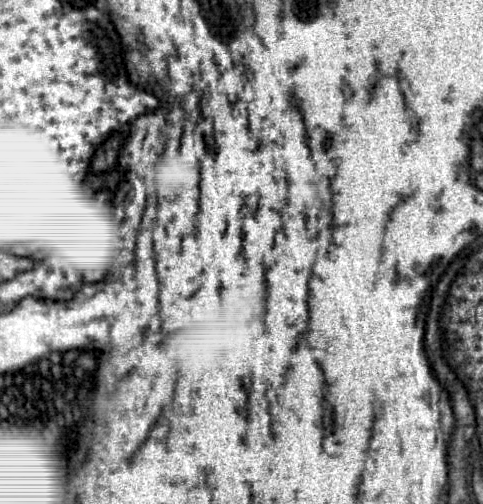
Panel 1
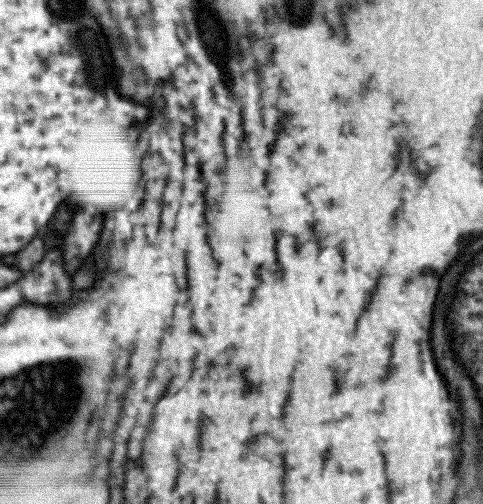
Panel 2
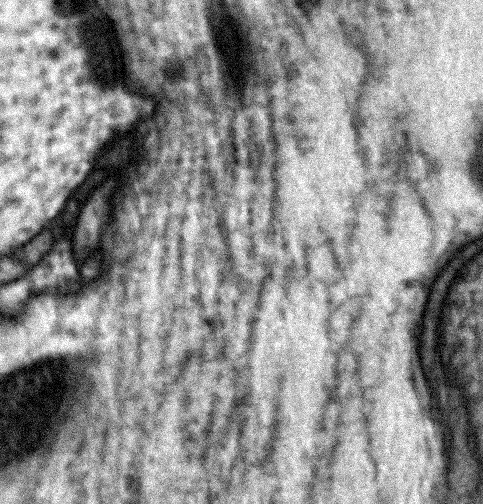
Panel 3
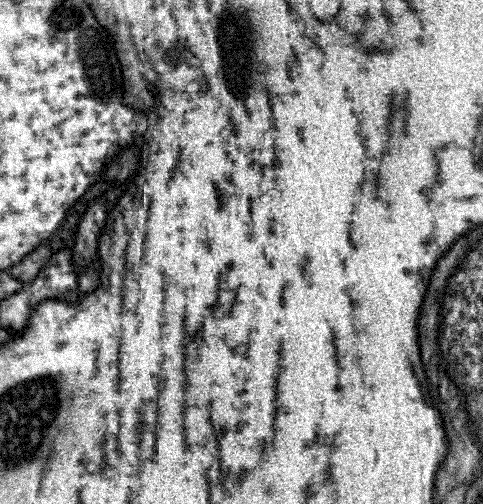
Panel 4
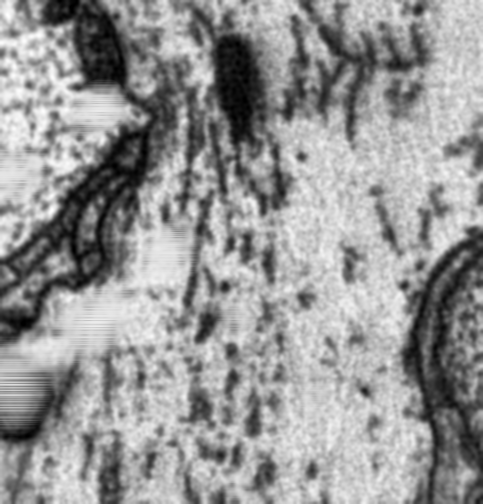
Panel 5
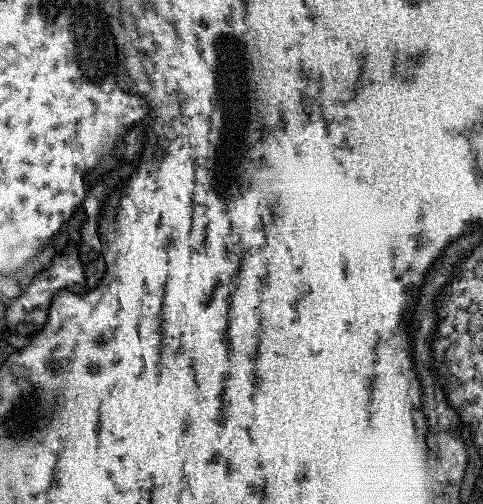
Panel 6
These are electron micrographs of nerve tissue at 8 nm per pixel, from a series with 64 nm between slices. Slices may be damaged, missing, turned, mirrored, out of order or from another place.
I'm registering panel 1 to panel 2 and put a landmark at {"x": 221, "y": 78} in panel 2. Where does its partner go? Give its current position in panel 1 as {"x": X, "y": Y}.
{"x": 230, "y": 70}

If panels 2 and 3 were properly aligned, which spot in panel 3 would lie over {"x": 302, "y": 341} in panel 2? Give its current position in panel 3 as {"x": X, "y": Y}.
{"x": 293, "y": 349}

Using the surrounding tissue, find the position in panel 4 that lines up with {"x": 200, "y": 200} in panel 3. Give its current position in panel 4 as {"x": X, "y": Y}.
{"x": 201, "y": 188}

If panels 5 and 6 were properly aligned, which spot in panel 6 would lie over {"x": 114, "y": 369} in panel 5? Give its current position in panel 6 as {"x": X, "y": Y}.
{"x": 118, "y": 378}

